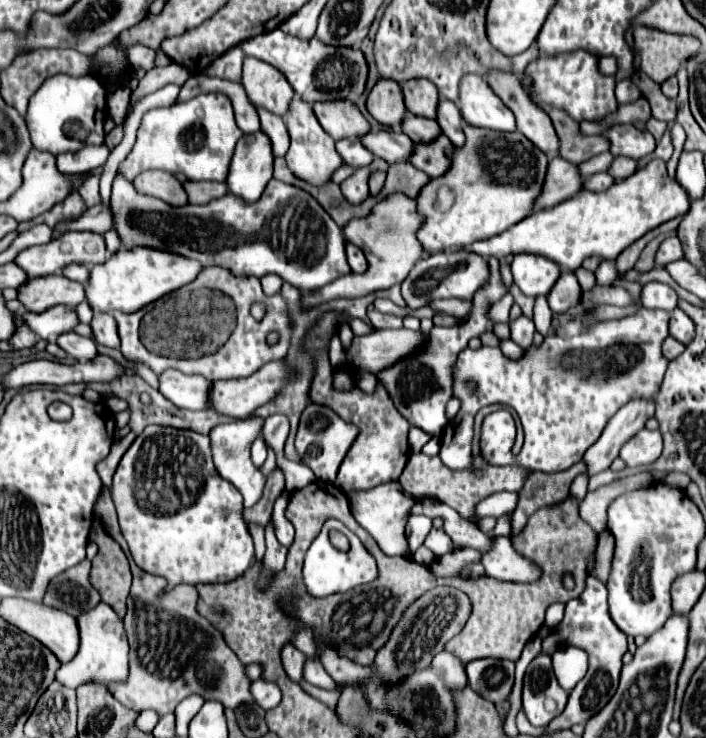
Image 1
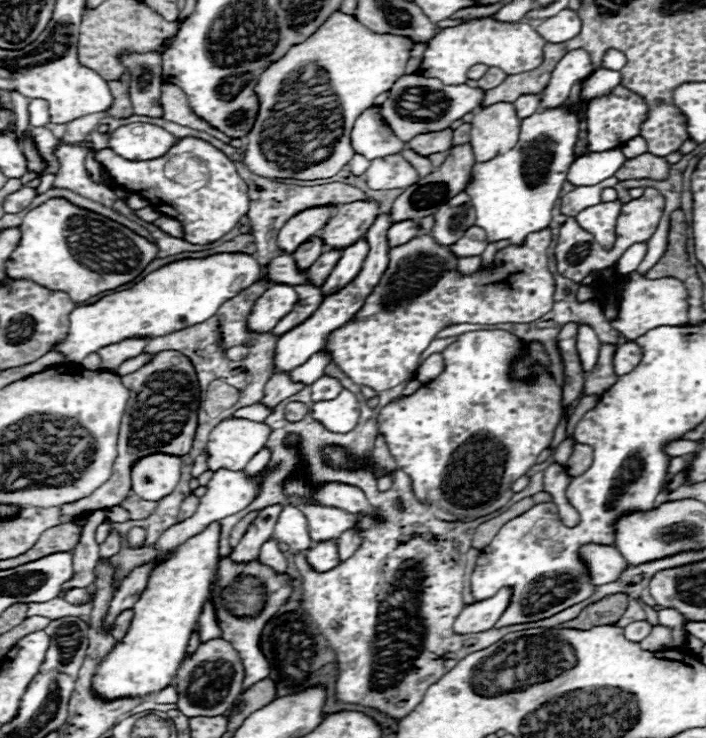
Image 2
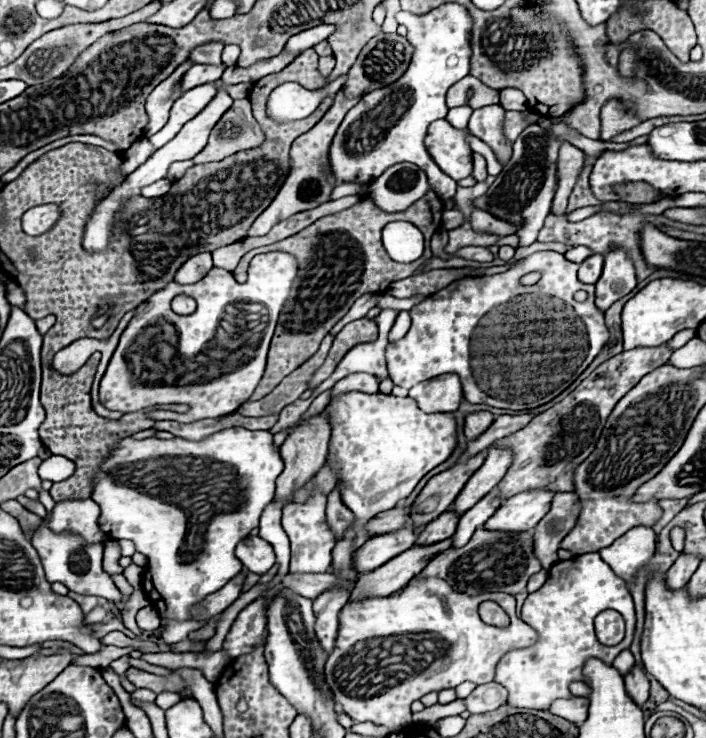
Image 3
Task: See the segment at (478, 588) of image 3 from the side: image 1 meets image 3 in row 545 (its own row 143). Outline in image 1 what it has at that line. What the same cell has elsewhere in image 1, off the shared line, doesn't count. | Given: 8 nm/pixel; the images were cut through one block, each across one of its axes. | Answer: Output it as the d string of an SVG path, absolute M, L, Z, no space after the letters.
M464 124L464 134L466 134L466 144L464 148L458 148L454 152L452 168L442 178L434 178L430 184L426 184L416 198L418 212L426 216L424 226L418 230L418 240L422 242L426 254L468 246L476 240L490 238L508 230L510 226L532 214L536 196L540 196L540 190L544 188L548 158L542 150L534 148L534 144L522 132L494 132Z

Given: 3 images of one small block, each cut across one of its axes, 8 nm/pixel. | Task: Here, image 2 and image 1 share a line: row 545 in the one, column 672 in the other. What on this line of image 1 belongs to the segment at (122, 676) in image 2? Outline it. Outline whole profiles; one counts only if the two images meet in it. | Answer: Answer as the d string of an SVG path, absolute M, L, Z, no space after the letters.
M652 160L626 180L618 180L606 192L584 190L574 198L560 202L558 206L532 212L524 222L508 228L500 236L484 238L472 246L460 250L474 250L482 258L508 258L516 254L540 254L560 266L560 270L578 270L580 264L590 256L614 260L622 250L642 238L656 226L684 216L690 210L688 194L670 180L666 174L666 162Z

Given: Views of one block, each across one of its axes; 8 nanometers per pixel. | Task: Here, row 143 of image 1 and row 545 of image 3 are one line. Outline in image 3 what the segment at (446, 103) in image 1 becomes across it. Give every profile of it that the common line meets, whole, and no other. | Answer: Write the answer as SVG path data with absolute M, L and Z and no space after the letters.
M492 490L488 496L484 496L476 506L472 506L466 514L462 514L456 532L452 536L452 548L462 548L470 536L476 532L476 528L482 528L484 522L500 508L498 490Z

